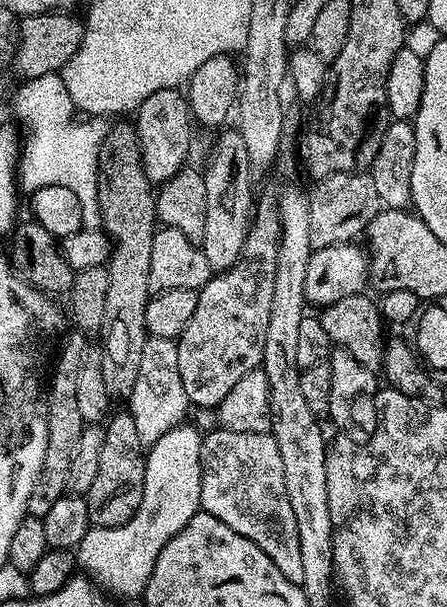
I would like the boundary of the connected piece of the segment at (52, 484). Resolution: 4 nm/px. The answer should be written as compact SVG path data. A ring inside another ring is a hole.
M73 333L66 339L62 352L58 355L58 364L54 367L54 380L48 383L48 449L44 453L44 465L42 474L38 476L38 484L34 486L34 492L28 497L26 515L35 515L42 520L56 505L61 495L67 494L66 482L68 481L68 469L72 469L72 457L76 453L76 445L80 445L80 433L84 426L80 417L80 409L76 402L76 380L80 374L82 358L88 346L85 334Z

